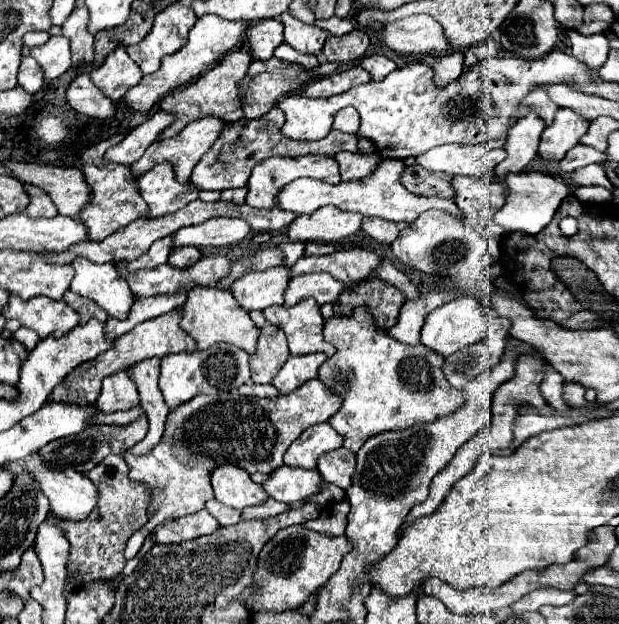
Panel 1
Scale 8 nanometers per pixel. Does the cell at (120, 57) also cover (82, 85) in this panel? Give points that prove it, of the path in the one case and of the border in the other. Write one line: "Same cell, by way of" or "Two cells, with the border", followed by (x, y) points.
Two cells, with the border (90, 73), (91, 80), (93, 80), (93, 82), (99, 87), (99, 90), (105, 96), (107, 96), (107, 98), (114, 100), (116, 103)

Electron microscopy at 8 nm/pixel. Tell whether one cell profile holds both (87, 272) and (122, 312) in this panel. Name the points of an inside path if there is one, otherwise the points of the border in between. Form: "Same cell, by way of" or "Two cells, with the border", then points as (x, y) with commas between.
Same cell, by way of (103, 295)

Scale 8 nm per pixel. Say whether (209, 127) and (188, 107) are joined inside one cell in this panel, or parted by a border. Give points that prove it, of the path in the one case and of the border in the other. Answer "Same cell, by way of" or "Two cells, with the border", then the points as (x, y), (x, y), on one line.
Two cells, with the border (157, 140), (177, 136), (187, 124), (207, 116), (214, 116), (226, 123), (226, 125)

